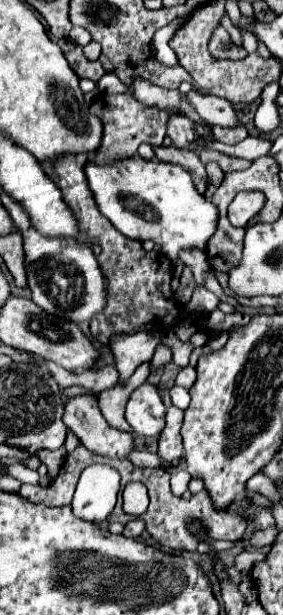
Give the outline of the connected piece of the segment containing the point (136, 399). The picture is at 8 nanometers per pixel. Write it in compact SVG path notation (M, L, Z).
M143 383L131 393L125 419L133 433L143 437L161 437L161 431L165 429L165 405L161 403L155 385Z

